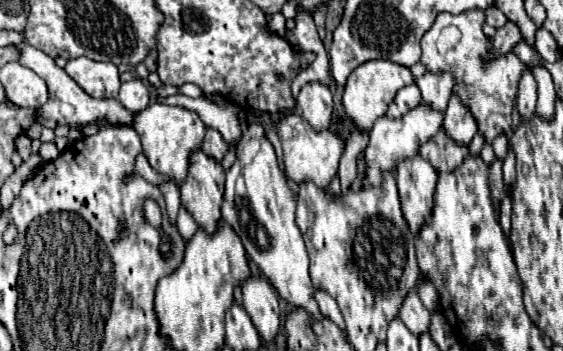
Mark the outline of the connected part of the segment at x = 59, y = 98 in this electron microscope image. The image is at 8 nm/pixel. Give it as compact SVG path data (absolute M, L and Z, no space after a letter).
M26 42L18 44L18 48L20 48L20 64L32 68L48 84L48 102L36 110L36 120L42 126L48 126L48 128L56 128L60 124L86 126L100 120L108 120L110 124L132 124L134 114L128 112L118 100L92 100L92 96L88 96L62 68L58 68L48 54L40 52L38 48L32 48Z

